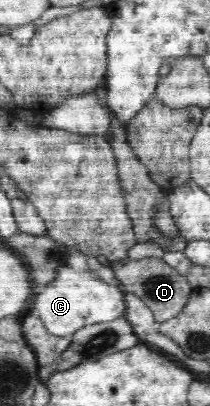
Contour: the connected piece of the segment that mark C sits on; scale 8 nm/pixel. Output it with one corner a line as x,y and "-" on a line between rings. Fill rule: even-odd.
65,266
61,270
63,272
55,276
54,282
47,284
35,298
35,311
49,333
67,336
88,325
107,323
125,316
126,295
120,287
104,282
90,269
78,272

